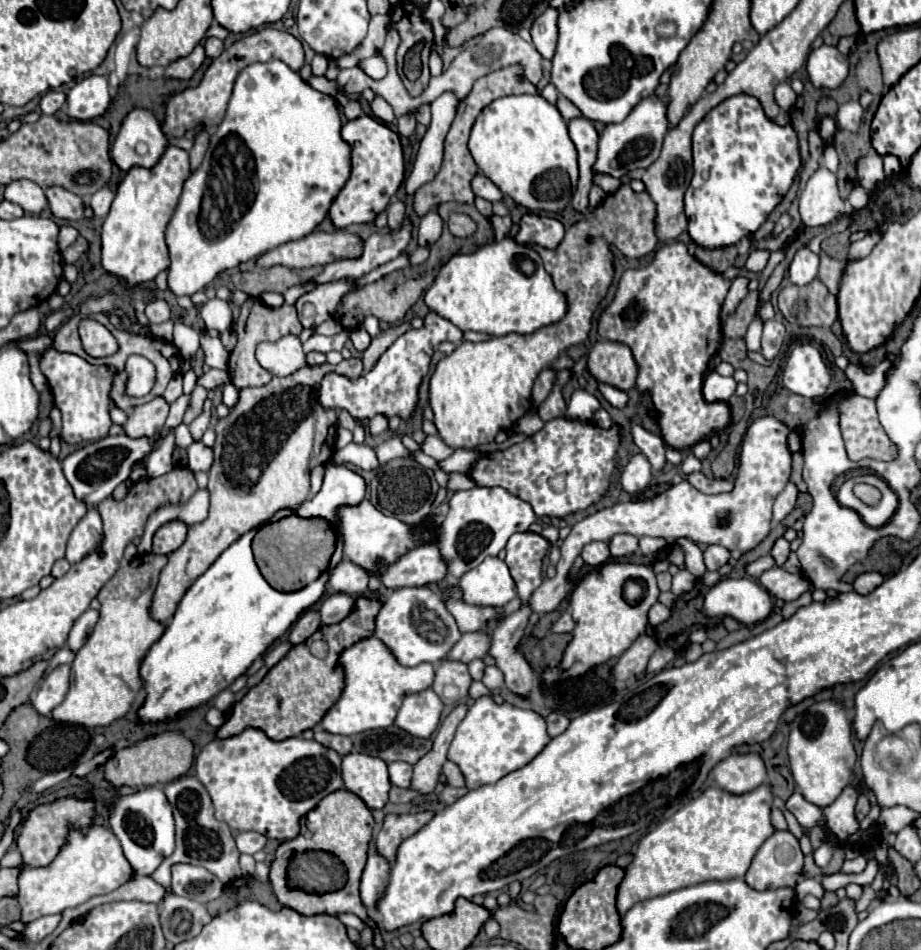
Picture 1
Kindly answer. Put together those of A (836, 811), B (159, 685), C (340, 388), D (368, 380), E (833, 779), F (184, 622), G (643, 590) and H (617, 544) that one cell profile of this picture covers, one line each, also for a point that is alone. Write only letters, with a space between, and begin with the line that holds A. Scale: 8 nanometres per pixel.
A
B F
C D
E
G
H

